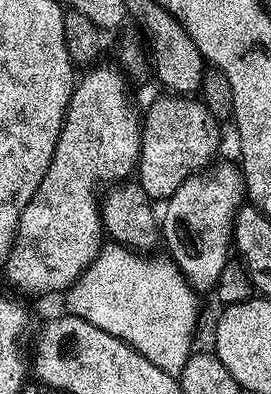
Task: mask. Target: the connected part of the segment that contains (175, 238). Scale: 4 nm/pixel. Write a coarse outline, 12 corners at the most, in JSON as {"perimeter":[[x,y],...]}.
{"perimeter":[[220,161],[163,205],[168,254],[199,291],[230,261],[245,176]]}

